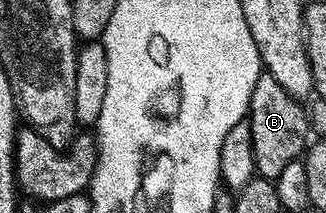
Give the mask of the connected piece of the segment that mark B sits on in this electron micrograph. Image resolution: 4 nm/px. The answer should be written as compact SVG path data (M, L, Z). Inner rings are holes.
M263 72L250 97L248 121L254 141L254 168L261 177L277 180L288 164L299 161L307 149L308 123L303 103L286 92L271 74Z

